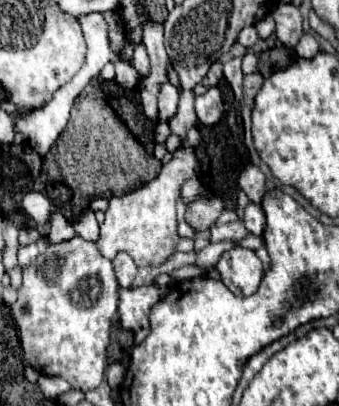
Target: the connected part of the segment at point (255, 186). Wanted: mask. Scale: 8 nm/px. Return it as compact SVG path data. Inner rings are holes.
M248 166L246 170L242 170L240 178L238 178L238 184L240 188L246 192L246 196L254 202L254 204L260 204L262 202L262 196L264 196L264 174L260 172L260 168L256 166Z

